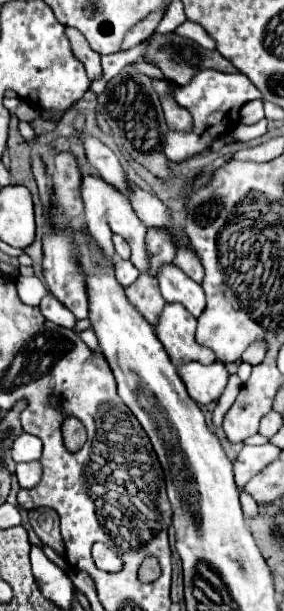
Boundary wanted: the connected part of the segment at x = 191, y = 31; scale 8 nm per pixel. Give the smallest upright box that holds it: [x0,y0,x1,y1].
[174,21,216,49]

